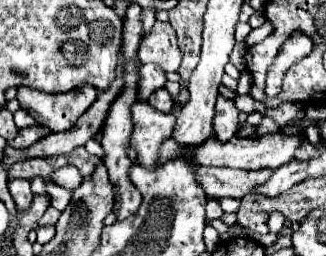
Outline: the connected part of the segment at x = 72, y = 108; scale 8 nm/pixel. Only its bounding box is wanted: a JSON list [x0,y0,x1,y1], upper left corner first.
[18,85,96,133]

